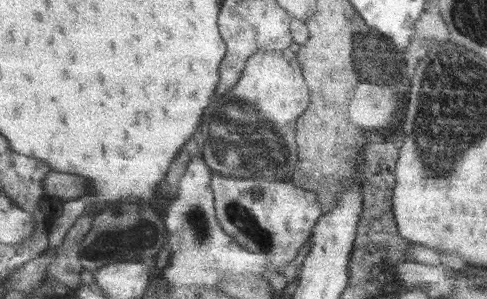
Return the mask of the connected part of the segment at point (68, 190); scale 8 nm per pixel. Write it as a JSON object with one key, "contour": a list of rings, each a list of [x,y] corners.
{"contour":[[[58,171],[48,172],[44,180],[47,196],[63,202],[78,202],[78,198],[86,198],[92,194],[92,187],[86,177]]]}

